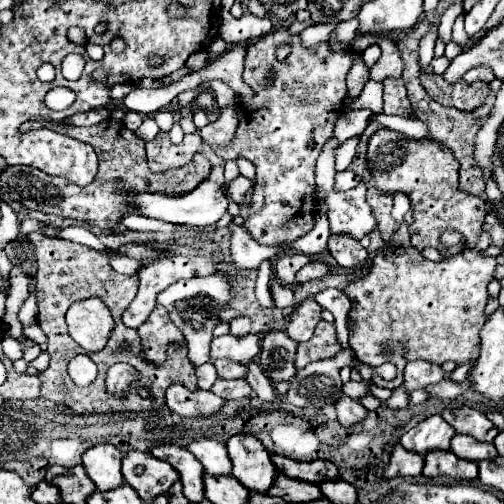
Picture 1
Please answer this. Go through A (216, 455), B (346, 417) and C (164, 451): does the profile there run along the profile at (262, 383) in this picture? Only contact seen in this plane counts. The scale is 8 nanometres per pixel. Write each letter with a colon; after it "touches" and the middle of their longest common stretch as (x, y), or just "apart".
A: apart
B: apart
C: apart

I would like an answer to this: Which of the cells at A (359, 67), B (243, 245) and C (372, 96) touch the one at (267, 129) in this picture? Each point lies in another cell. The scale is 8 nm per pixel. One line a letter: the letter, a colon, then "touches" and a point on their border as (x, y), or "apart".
A: touches (347, 73)
B: touches (262, 243)
C: touches (343, 103)

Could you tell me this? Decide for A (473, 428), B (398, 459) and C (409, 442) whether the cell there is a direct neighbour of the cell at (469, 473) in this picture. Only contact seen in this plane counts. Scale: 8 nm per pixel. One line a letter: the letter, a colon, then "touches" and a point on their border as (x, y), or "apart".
A: apart
B: touches (423, 465)
C: touches (436, 450)

